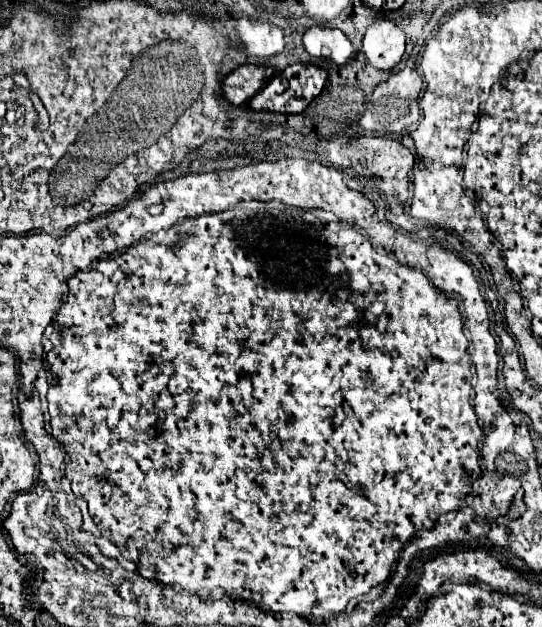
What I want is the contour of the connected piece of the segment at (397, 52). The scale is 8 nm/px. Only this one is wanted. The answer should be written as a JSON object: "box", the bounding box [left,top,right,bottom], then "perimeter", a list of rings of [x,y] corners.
{"box":[364,19,404,71],"perimeter":[[[380,19],[368,25],[364,35],[366,59],[382,71],[396,67],[404,55],[404,31],[390,19]]]}

